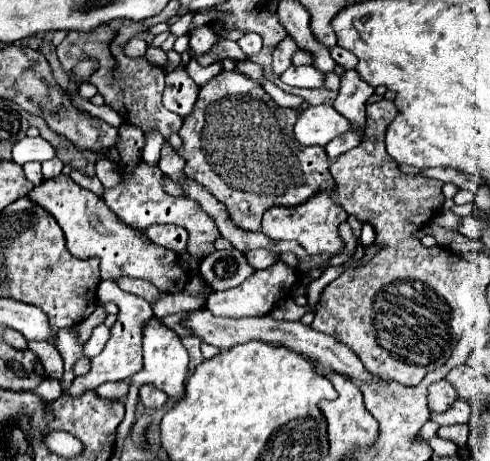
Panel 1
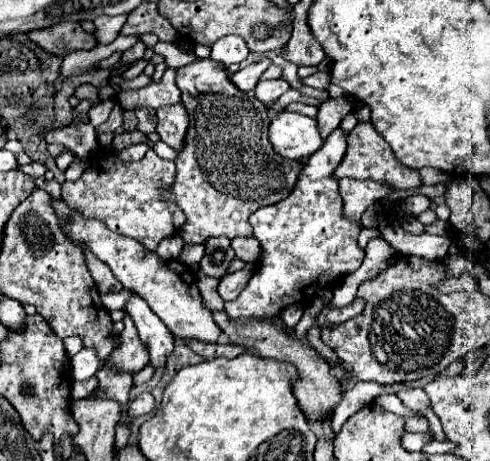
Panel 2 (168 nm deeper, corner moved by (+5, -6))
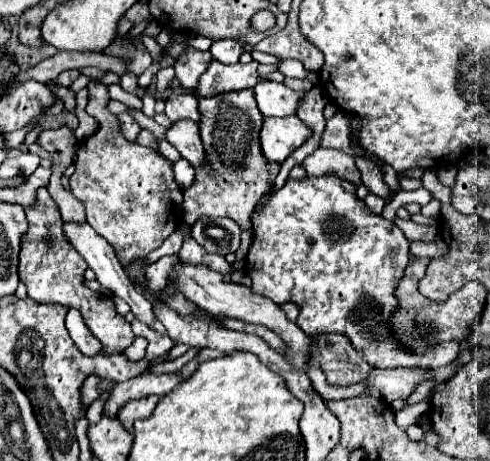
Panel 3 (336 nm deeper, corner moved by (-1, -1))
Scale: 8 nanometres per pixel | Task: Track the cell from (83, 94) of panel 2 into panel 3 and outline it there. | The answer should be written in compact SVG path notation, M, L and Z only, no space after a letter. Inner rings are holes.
M91 81L87 89L87 113L97 119L99 129L81 143L69 185L71 193L87 209L87 223L111 243L121 263L129 263L159 249L179 227L183 221L183 189L175 181L173 161L121 135L117 117L107 111L107 85Z

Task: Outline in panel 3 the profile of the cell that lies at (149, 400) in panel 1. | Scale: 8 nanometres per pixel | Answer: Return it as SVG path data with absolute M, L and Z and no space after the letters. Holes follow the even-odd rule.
M149 395L149 397L143 397L143 399L135 399L135 401L129 401L121 411L119 411L119 421L123 423L123 427L127 431L131 431L133 423L137 419L143 419L143 417L149 417L151 411L155 409L159 397L155 395Z

